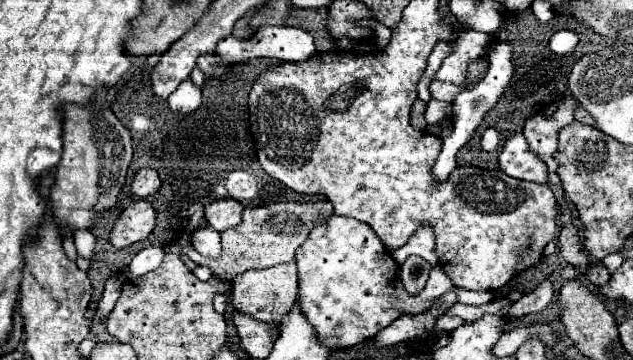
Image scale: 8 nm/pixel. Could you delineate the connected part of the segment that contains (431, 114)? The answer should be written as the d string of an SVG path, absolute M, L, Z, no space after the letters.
M431 99L427 103L427 111L425 111L425 121L429 125L435 125L435 123L441 123L443 119L449 119L451 117L451 105L449 103L443 103L443 101L435 101Z

